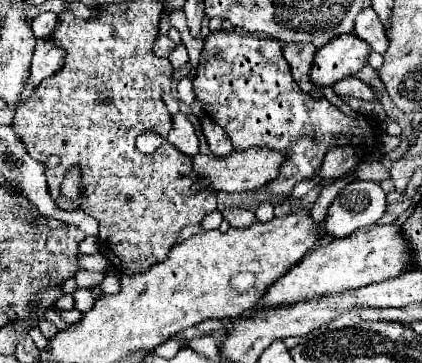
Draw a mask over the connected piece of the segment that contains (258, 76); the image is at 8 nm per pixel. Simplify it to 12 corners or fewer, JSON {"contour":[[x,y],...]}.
{"contour":[[216,31],[194,93],[236,149],[286,151],[288,197],[378,123],[302,93],[276,39]]}

